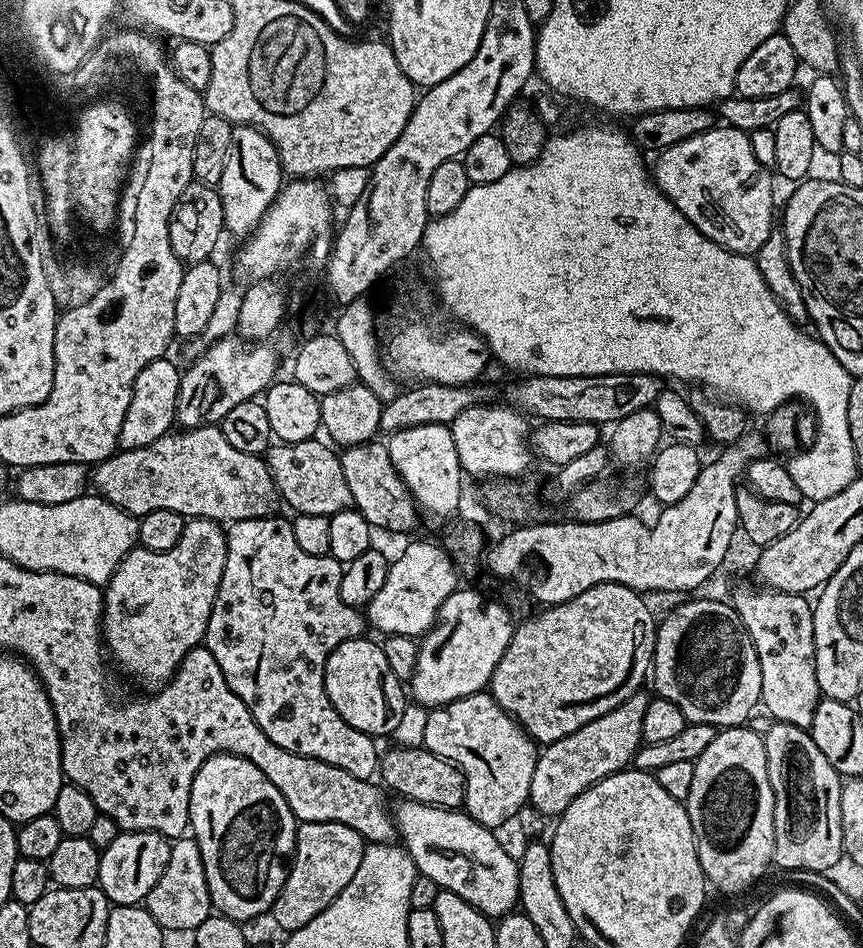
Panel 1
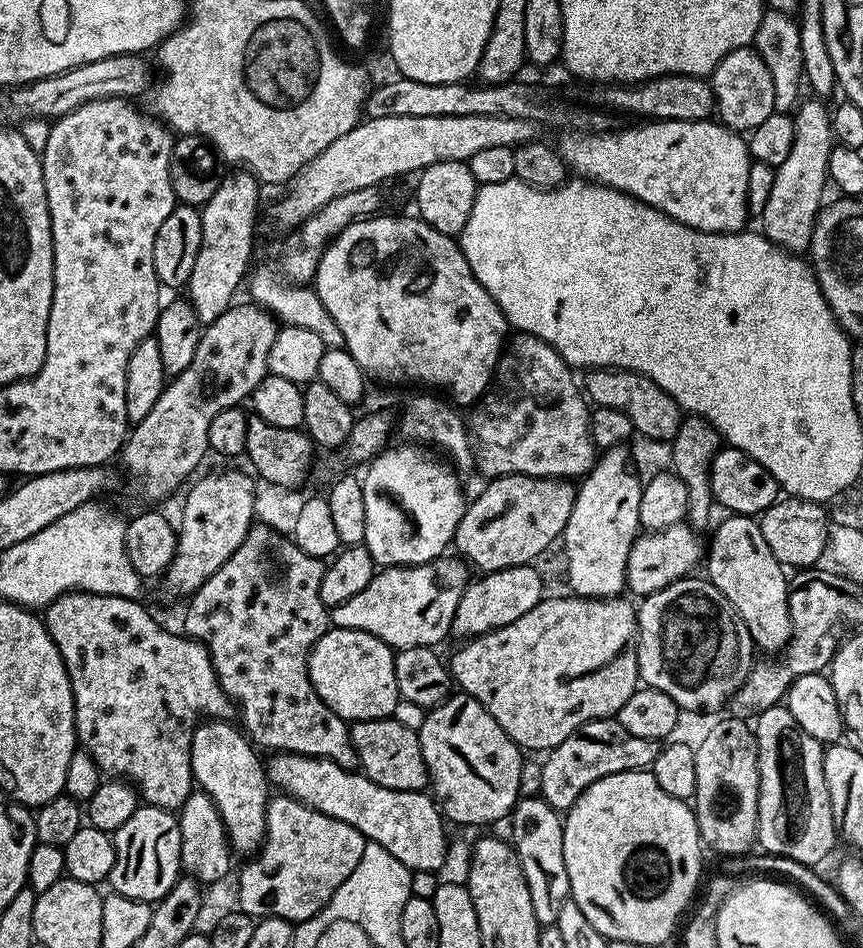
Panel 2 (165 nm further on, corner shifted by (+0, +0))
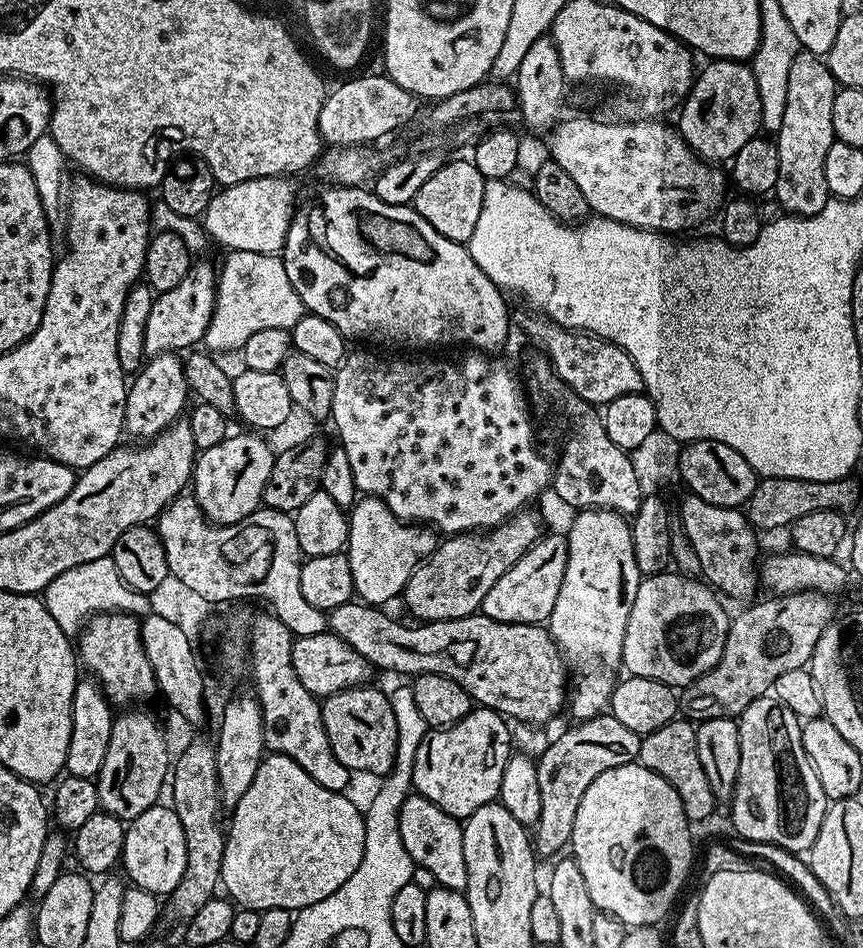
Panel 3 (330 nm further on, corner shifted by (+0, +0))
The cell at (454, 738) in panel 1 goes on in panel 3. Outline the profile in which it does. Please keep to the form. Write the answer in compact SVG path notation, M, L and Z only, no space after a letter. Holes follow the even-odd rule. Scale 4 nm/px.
M473 707L466 718L425 736L414 758L412 787L446 814L466 818L499 797L502 770L513 752L509 721L491 708Z

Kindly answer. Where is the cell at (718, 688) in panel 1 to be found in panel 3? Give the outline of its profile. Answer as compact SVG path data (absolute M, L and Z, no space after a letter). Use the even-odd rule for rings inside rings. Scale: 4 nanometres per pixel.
M665 570L659 576L643 577L638 594L634 594L634 606L626 622L623 671L629 676L654 678L677 690L693 684L699 676L706 674L706 670L715 666L722 656L722 646L726 644L730 616L724 613L719 599L721 597L707 583L672 570Z

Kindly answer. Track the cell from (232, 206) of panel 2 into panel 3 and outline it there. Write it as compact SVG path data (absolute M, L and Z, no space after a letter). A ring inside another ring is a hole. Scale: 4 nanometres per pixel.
M204 258L193 259L190 270L186 270L186 278L182 278L182 282L178 282L178 286L174 286L174 290L159 293L153 299L150 306L150 318L146 318L145 357L157 356L163 352L179 353L181 351L180 348L192 350L203 341L206 330L210 326L210 318L214 314L214 306L216 305L218 268L215 263L212 265L210 261L200 259Z

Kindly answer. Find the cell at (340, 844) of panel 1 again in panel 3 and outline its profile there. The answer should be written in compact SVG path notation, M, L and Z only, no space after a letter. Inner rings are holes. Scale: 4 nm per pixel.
M265 755L258 766L258 774L254 774L254 782L250 782L250 790L246 790L246 794L242 794L238 806L231 809L230 816L232 816L232 821L227 821L226 824L220 884L229 892L225 893L239 907L252 908L255 912L263 913L275 908L299 910L306 906L314 906L314 902L322 902L322 898L330 898L330 894L334 894L334 890L338 890L338 886L342 886L342 882L346 882L346 878L350 878L350 874L354 874L354 870L358 870L358 862L362 862L364 814L355 808L354 803L347 799L344 792L326 790L326 786L318 786L318 782L314 782L314 778L310 778L310 774L306 774L306 770L302 770L302 766L298 766L298 762L294 762L294 758L289 756Z

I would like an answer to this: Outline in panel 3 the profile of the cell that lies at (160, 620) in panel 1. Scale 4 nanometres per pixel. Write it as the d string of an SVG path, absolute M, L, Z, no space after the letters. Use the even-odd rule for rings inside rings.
M244 430L241 436L229 434L225 440L218 442L218 446L205 448L197 455L190 492L203 510L204 517L212 523L237 524L261 507L274 451L260 436L263 435L248 430Z

